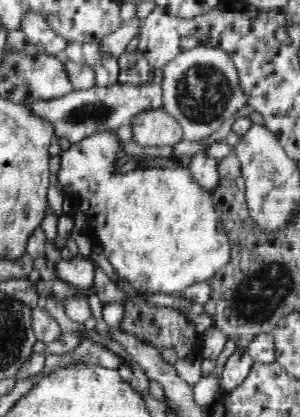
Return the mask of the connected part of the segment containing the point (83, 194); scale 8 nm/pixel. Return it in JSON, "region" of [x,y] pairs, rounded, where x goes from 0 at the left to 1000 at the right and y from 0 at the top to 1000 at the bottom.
{"region":[[[350,309],[350,314],[327,314],[307,319],[307,324],[280,324],[280,333],[267,333],[260,343],[237,343],[233,353],[220,362],[207,362],[200,374],[200,400],[190,410],[190,429],[210,448],[213,470],[233,477],[240,487],[243,511],[253,506],[273,506],[287,516],[287,552],[280,561],[303,571],[303,578],[330,583],[340,592],[340,602],[367,633],[373,633],[377,650],[390,662],[413,664],[440,688],[453,695],[453,703],[517,703],[517,705],[593,705],[603,707],[620,688],[647,683],[647,679],[667,679],[667,674],[690,674],[707,659],[720,655],[733,643],[750,640],[767,621],[767,588],[760,588],[760,568],[747,559],[747,547],[737,540],[733,523],[713,504],[707,487],[707,470],[693,463],[693,456],[677,451],[627,410],[617,398],[593,398],[590,403],[447,403],[423,412],[403,410],[400,403],[387,408],[387,381],[393,381],[400,365],[413,362],[420,369],[433,369],[433,362],[447,367],[450,355],[427,343],[410,343],[393,333],[387,314],[373,309]]]}

